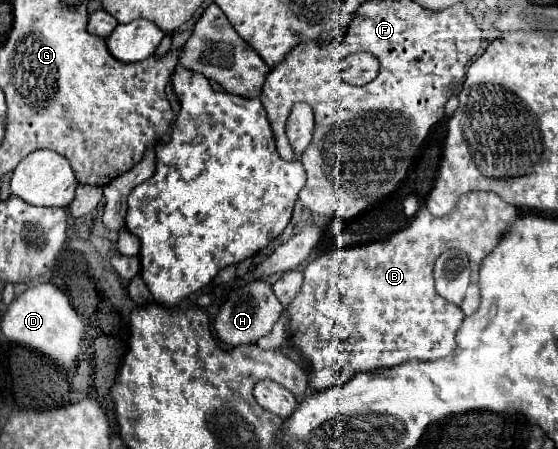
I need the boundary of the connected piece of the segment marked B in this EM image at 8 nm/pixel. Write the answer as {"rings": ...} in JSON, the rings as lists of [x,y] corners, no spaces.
{"rings":[[[468,192],[464,194],[464,202],[458,202],[452,214],[444,218],[434,218],[422,208],[406,230],[388,240],[334,250],[312,258],[304,268],[304,282],[298,296],[286,308],[290,346],[296,348],[310,366],[310,390],[318,392],[336,386],[336,382],[350,380],[356,372],[390,368],[408,360],[438,360],[452,354],[464,314],[460,306],[446,302],[436,292],[432,278],[434,260],[450,246],[460,246],[466,254],[490,254],[498,238],[518,220],[518,216],[520,212],[494,192]]]}

